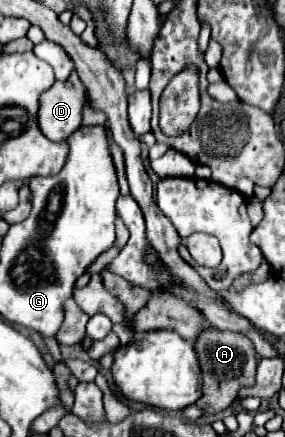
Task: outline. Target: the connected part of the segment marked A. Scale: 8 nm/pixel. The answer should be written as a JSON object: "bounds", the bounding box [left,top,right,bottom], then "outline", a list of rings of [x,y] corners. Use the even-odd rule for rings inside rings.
{"bounds":[194,326,258,416],"outline":[[[210,326],[206,328],[206,332],[202,332],[202,336],[198,336],[198,340],[194,340],[194,350],[198,352],[198,360],[202,364],[202,396],[196,406],[204,410],[204,416],[226,410],[238,398],[238,392],[242,388],[254,384],[258,360],[250,338],[232,330],[220,330],[216,326]]]}

